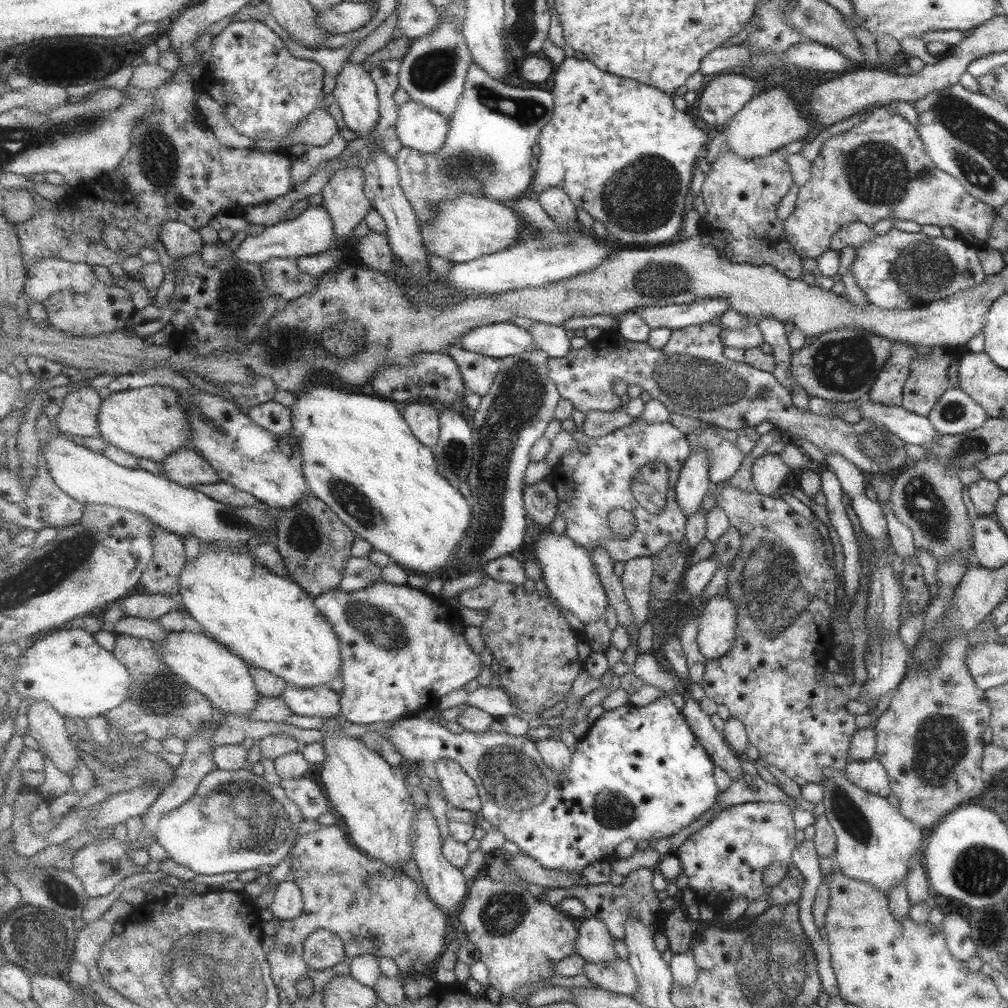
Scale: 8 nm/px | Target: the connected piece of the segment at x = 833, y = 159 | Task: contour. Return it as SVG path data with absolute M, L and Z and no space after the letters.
M873 107L849 130L839 132L822 143L819 153L810 162L809 180L796 192L795 206L783 225L797 255L801 259L816 259L829 250L832 236L849 223L860 222L871 227L880 218L896 218L913 220L920 226L950 226L964 242L981 247L988 238L995 216L992 205L977 200L956 177L939 170L929 160L915 126L900 115L889 114L883 107Z

